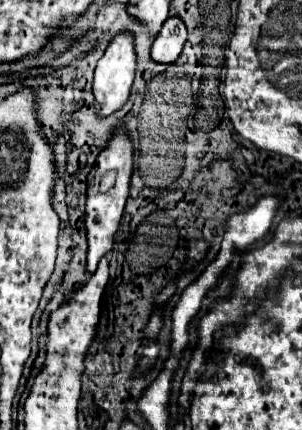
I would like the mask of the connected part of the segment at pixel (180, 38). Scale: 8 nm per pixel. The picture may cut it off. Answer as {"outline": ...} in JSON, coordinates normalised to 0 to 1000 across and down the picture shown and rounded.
{"outline":[[[556,37],[503,98],[503,135],[517,144],[576,144],[616,98],[616,60],[589,37]]]}

